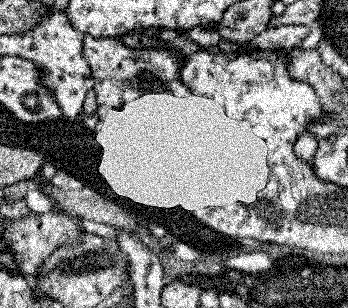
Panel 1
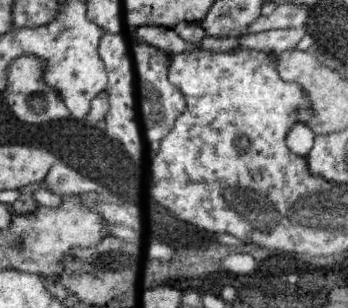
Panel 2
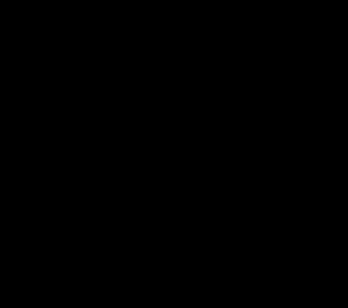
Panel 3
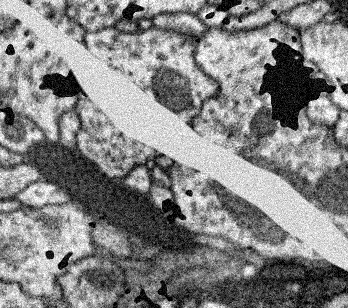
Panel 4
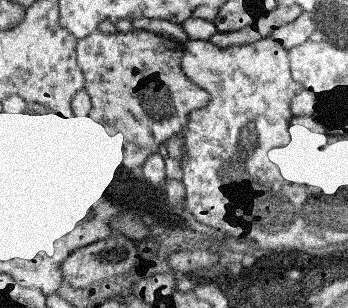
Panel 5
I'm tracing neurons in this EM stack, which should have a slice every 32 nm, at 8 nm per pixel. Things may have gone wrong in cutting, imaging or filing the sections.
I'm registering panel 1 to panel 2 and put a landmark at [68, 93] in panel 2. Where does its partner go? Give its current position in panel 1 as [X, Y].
[59, 95]

